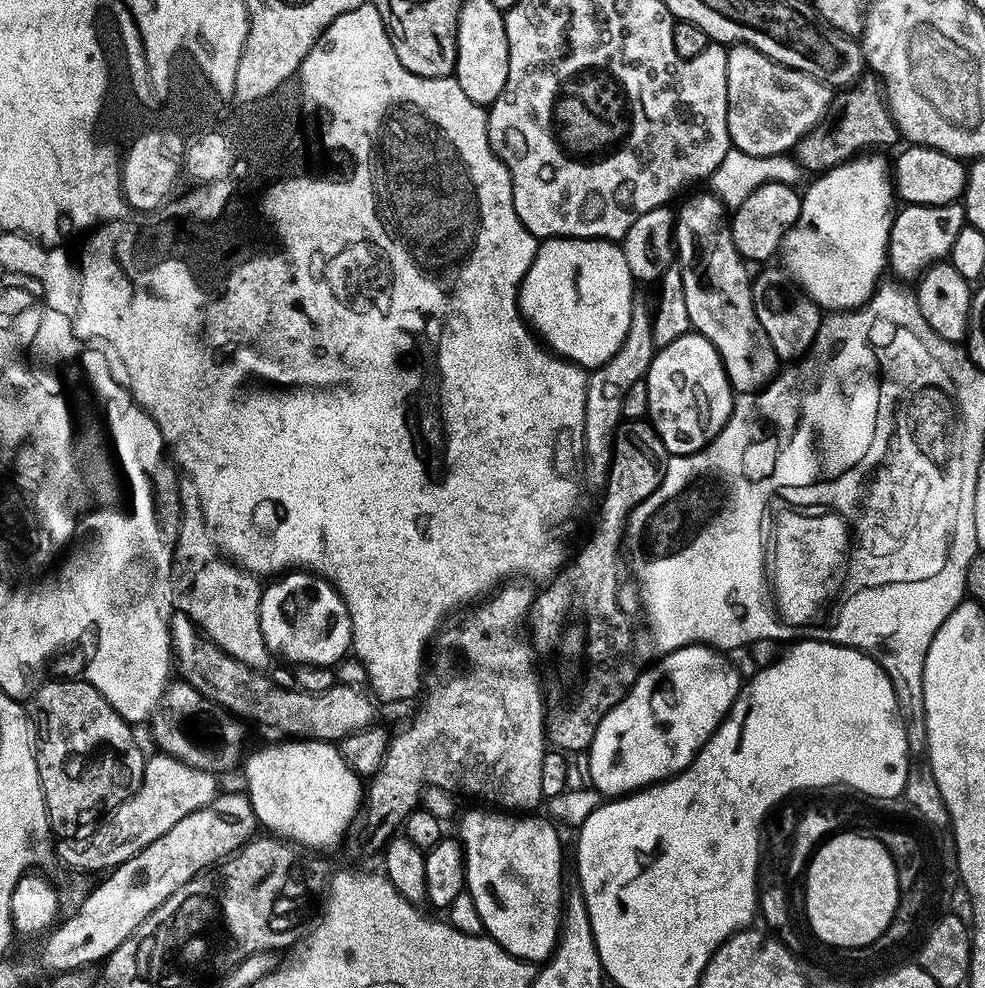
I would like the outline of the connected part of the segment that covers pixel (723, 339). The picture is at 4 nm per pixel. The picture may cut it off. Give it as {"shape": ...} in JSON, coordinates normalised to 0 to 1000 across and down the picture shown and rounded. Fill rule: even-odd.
{"shape":[[[717,196],[689,212],[686,250],[694,272],[703,331],[729,354],[744,398],[766,399],[779,393],[793,376],[794,365],[771,324],[770,300],[763,297],[760,268],[747,252],[734,204]]]}

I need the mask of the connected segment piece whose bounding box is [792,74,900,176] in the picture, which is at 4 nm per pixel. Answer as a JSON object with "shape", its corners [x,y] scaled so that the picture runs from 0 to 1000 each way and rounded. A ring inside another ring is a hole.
{"shape":[[[884,75],[878,76],[873,84],[866,86],[862,90],[854,92],[850,99],[846,102],[846,112],[851,113],[851,119],[847,128],[834,128],[828,130],[822,136],[818,137],[805,150],[804,158],[808,165],[812,167],[817,175],[826,178],[834,177],[850,170],[851,167],[858,166],[862,162],[868,161],[869,158],[880,155],[884,152],[897,152],[893,150],[902,150],[914,142],[914,137],[910,126],[907,123],[904,112],[902,111],[899,94],[892,78]]]}

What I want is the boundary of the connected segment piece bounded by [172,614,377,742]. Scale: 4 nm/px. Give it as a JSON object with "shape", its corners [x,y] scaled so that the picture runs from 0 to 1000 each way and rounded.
{"shape":[[[175,624],[175,658],[186,691],[207,703],[208,710],[232,717],[239,726],[261,729],[272,737],[293,741],[296,747],[312,747],[330,751],[348,751],[353,745],[371,741],[383,732],[383,710],[373,704],[369,695],[342,691],[331,702],[315,702],[299,695],[283,696],[267,679],[250,674],[229,662],[200,636],[193,624]]]}

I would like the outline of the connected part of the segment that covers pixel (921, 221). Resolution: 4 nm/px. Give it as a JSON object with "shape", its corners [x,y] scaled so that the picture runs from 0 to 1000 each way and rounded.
{"shape":[[[976,205],[956,210],[923,206],[909,216],[902,246],[902,271],[911,284],[929,288],[943,271],[963,262],[970,242],[982,228],[982,212]]]}

